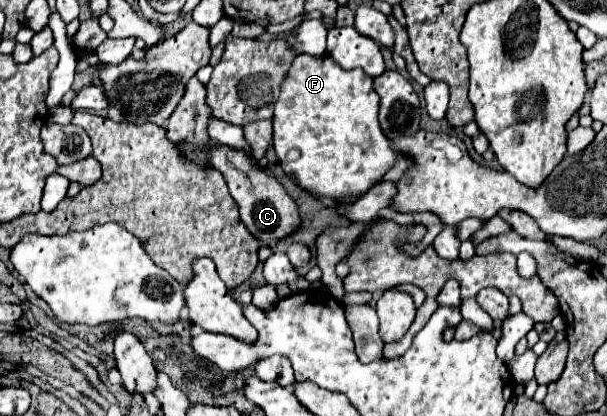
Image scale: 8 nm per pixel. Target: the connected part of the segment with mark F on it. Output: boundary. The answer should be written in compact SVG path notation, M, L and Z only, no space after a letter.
M299 55L281 83L281 95L275 103L273 117L273 145L283 171L295 175L299 185L311 193L323 197L343 197L343 195L363 195L373 187L393 165L395 151L389 139L383 135L379 121L379 95L373 89L373 77L365 75L361 69L345 71L329 55L309 57Z

